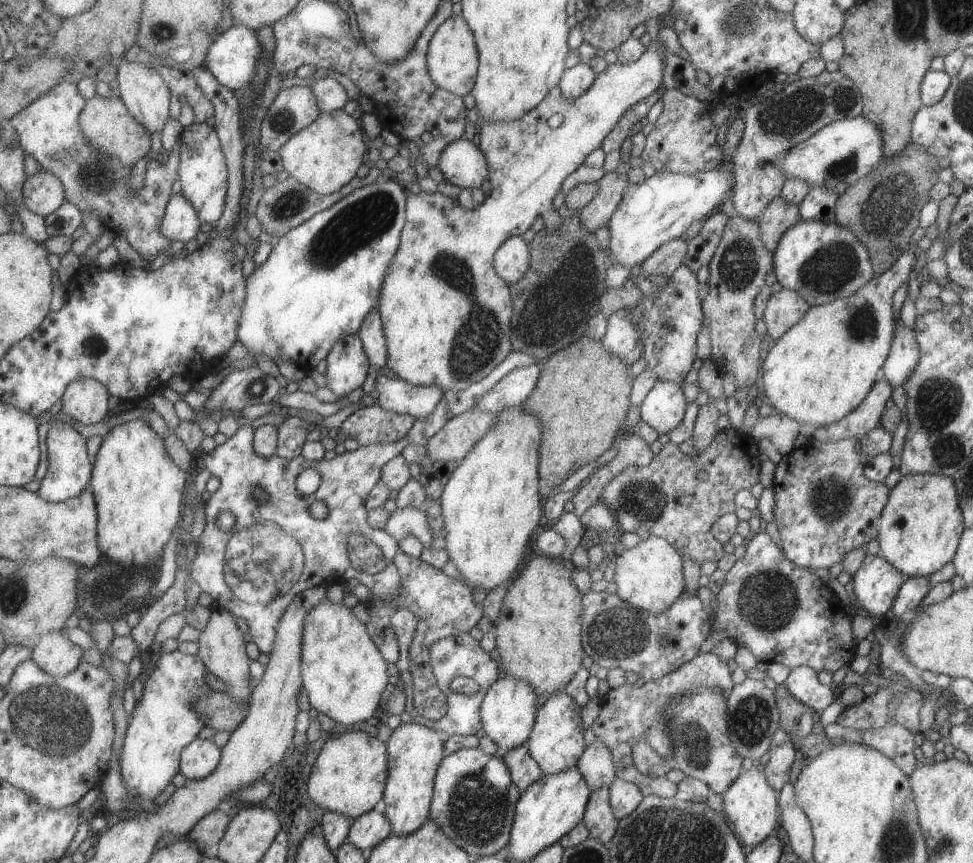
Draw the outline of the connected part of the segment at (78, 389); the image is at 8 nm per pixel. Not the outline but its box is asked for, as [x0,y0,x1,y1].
[62,378,110,424]

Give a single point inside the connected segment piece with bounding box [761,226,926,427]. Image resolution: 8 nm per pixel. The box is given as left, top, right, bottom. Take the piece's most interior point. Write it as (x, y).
(820, 370)

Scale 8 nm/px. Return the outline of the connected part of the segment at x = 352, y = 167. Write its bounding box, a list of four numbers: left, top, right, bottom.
[280,110,367,195]

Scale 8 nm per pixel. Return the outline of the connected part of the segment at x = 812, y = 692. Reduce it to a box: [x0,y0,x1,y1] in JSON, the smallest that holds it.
[784,667,835,714]

